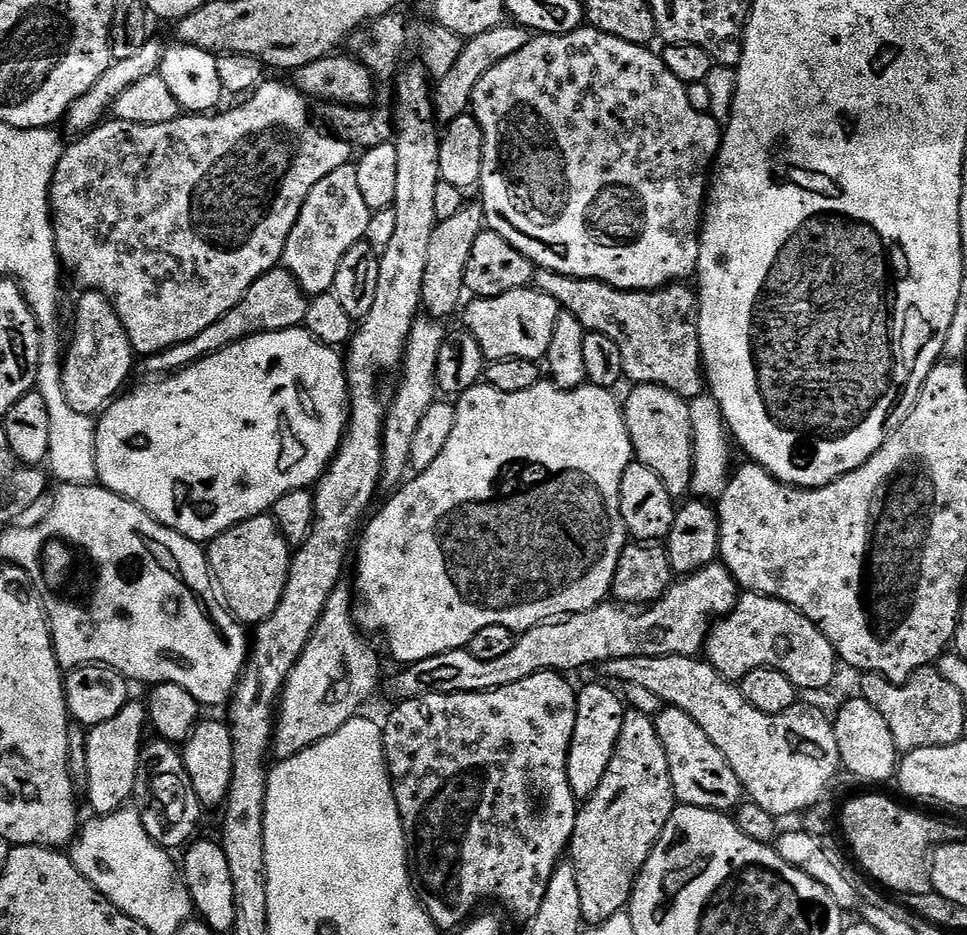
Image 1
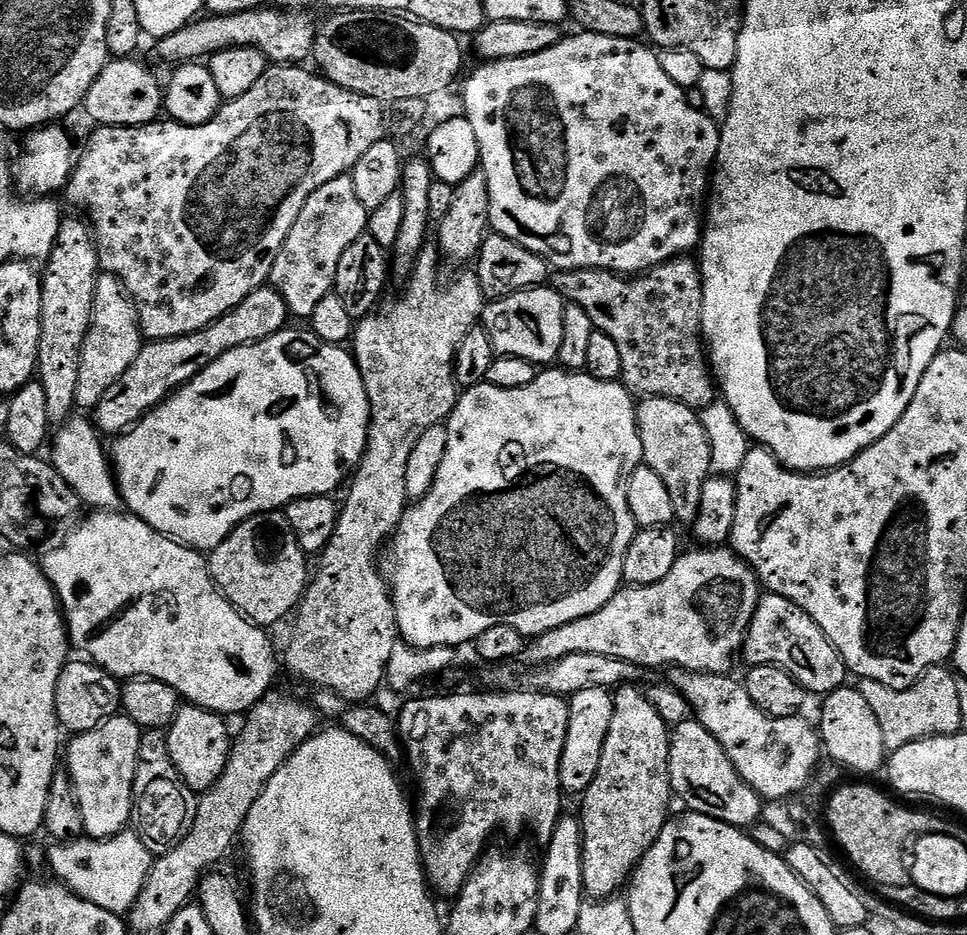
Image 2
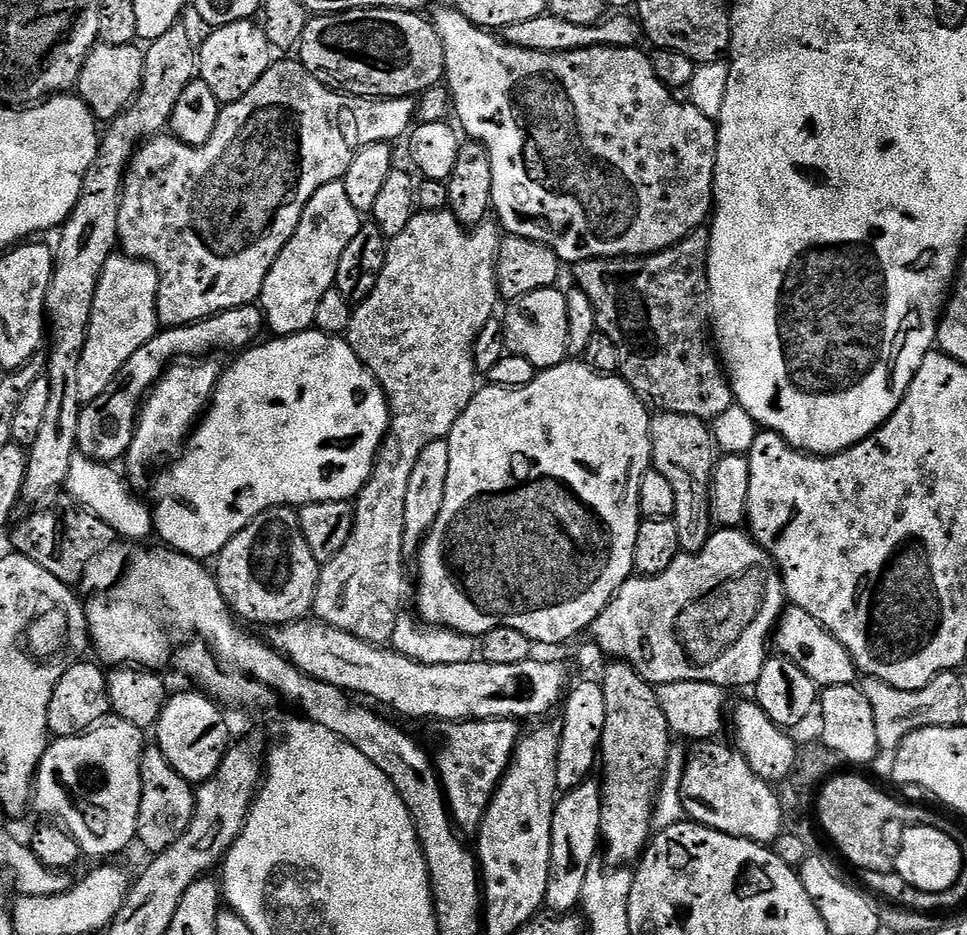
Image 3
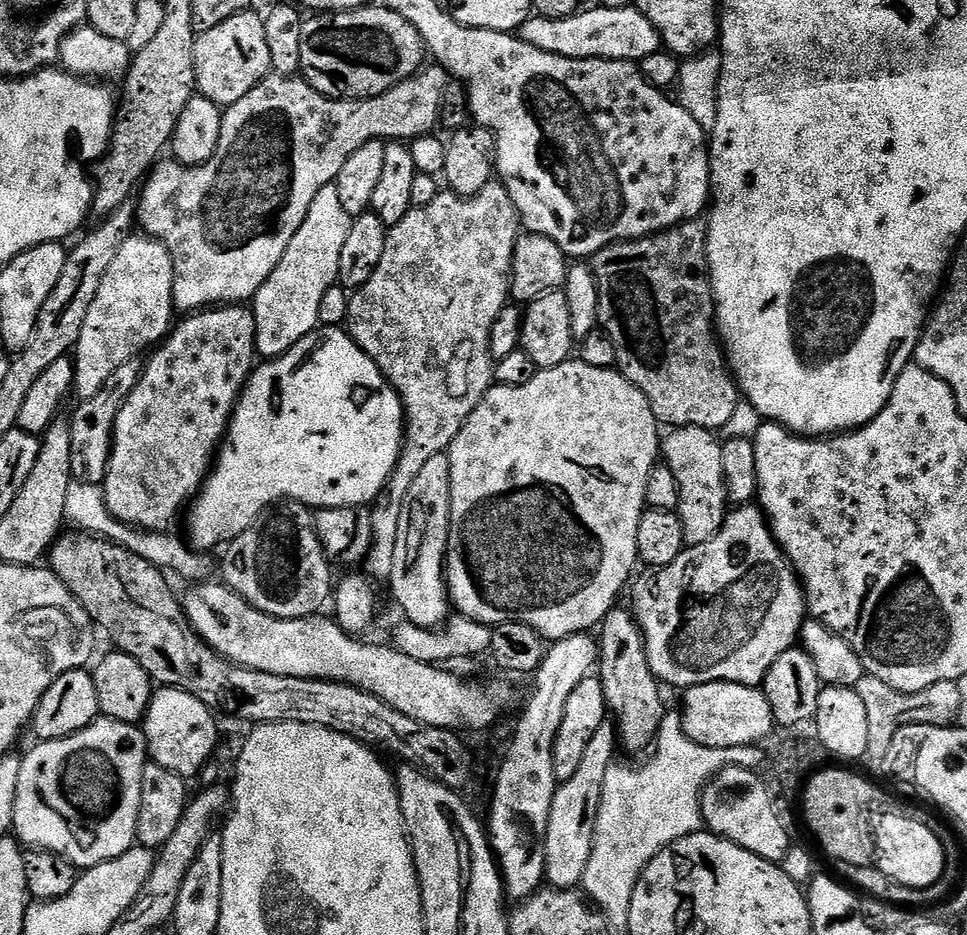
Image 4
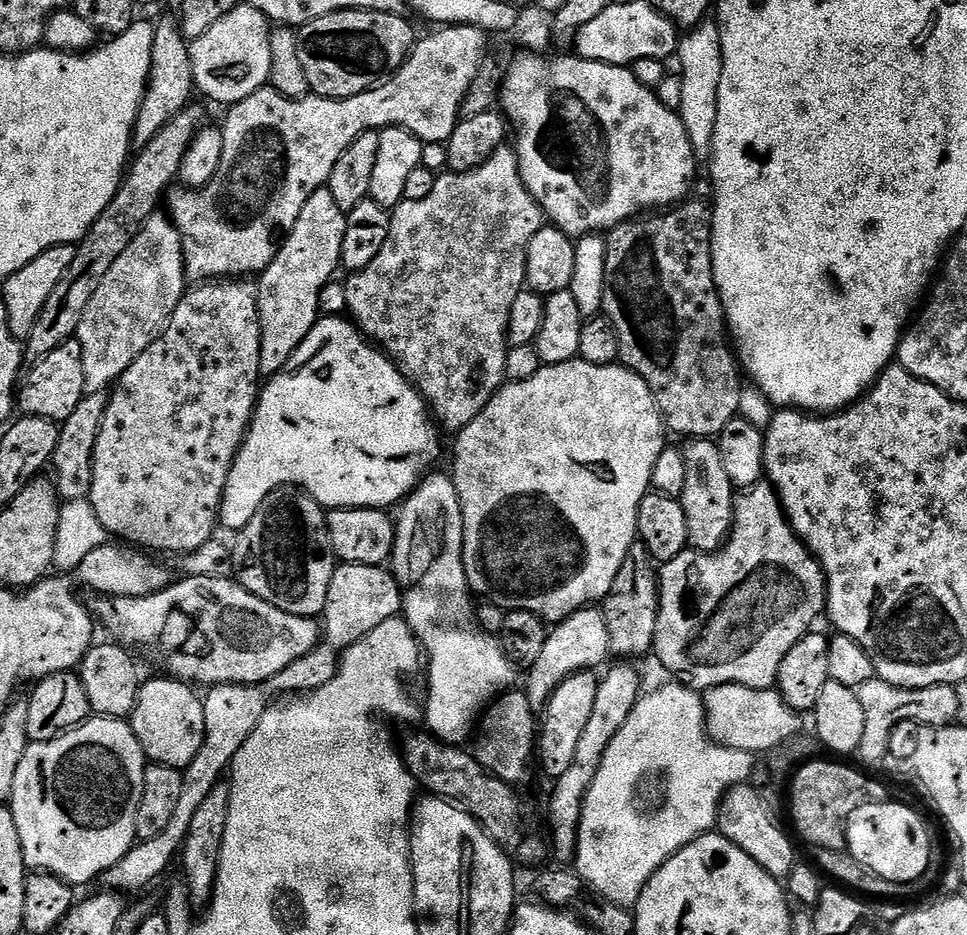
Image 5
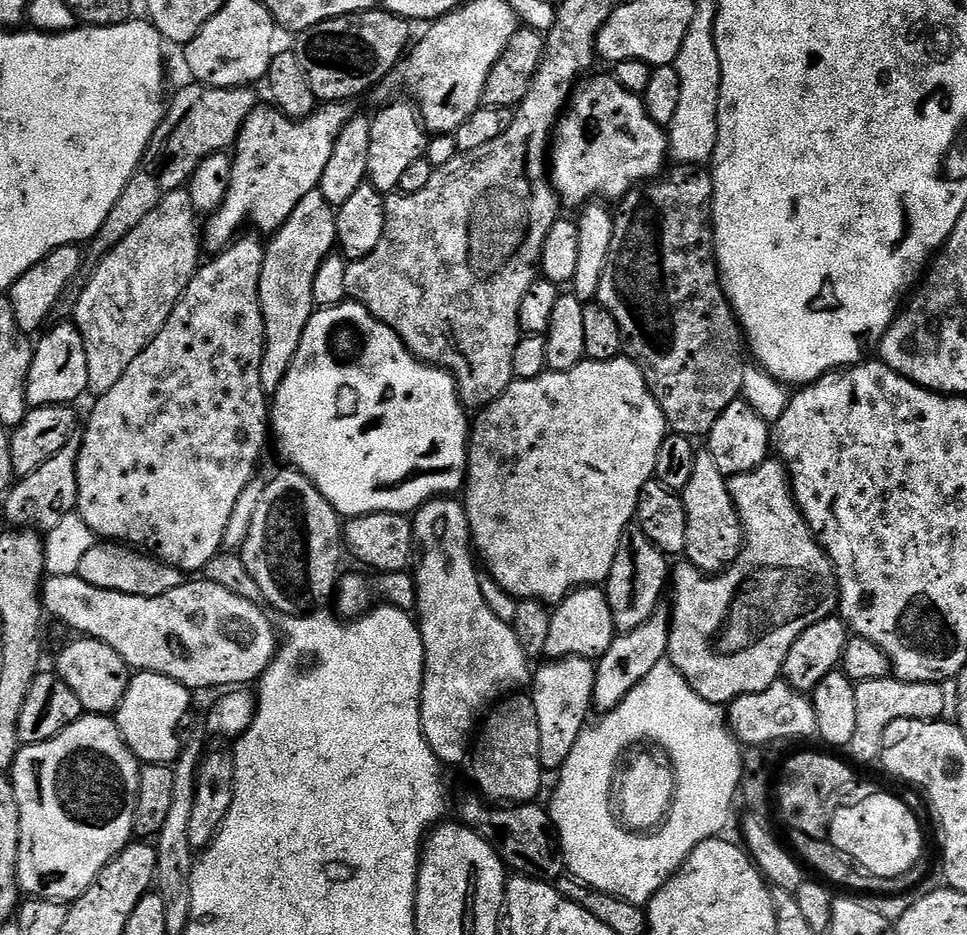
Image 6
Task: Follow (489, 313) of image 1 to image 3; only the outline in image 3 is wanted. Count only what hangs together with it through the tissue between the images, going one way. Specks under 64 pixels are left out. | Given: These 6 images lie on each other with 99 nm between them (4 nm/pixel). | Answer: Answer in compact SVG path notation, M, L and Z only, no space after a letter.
M553 286L534 290L522 298L511 301L502 312L504 346L511 355L530 358L538 370L553 368L569 359L568 322L566 320L566 295Z

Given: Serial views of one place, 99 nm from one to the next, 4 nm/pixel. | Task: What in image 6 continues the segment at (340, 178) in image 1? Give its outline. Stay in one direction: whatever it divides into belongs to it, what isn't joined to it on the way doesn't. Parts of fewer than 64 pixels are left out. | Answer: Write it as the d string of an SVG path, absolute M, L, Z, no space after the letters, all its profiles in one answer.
M318 190L306 194L298 206L294 206L294 214L267 241L264 250L264 265L260 279L260 305L264 315L264 353L262 354L262 386L265 393L275 394L282 386L290 366L294 362L294 354L298 354L298 346L302 342L302 334L310 322L314 311L314 274L318 274L318 266L330 255L333 255L336 243L336 208Z

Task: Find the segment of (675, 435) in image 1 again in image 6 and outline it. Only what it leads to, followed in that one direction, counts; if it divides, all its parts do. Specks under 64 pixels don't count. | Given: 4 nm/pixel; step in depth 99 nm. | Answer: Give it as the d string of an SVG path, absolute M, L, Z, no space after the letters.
M707 450L697 451L694 474L690 474L690 482L686 482L682 499L686 506L686 546L683 555L687 563L705 574L719 574L727 570L744 547L744 527L728 489L728 477L718 470Z

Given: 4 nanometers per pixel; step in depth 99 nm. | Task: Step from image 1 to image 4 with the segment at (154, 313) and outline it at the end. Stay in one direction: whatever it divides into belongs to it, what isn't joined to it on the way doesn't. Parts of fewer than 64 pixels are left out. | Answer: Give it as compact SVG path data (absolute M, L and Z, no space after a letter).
M425 66L415 76L406 78L395 84L390 90L386 90L381 96L369 96L367 100L341 100L330 96L323 96L318 90L314 90L307 80L296 76L278 76L269 74L264 77L262 83L246 98L227 105L222 112L222 130L218 138L218 150L205 164L199 164L191 168L180 164L174 158L164 158L153 167L143 181L139 189L138 203L136 204L136 219L143 235L152 237L153 240L162 242L166 250L170 250L174 262L174 290L172 302L175 311L180 314L191 314L213 306L226 304L238 304L248 302L255 297L257 290L274 274L274 266L282 262L282 254L286 254L286 246L290 246L290 238L298 234L298 226L306 222L306 214L310 211L310 202L314 202L318 190L322 190L328 184L335 184L342 166L346 166L346 158L354 154L354 150L362 150L366 142L382 140L385 142L411 142L420 136L426 136L437 131L442 120L442 113L450 91L450 76L445 69L439 66Z

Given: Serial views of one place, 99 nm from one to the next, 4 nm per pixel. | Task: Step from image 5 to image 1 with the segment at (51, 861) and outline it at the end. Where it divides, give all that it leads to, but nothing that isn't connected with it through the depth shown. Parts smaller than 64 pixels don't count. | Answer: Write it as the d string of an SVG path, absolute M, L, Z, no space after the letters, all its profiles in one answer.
M130 702L122 710L118 710L118 714L110 718L110 722L102 722L87 733L86 757L89 766L89 786L86 799L92 803L92 808L96 811L93 813L116 812L133 799L140 750L145 739L144 728L146 732L147 724L148 714L145 705Z

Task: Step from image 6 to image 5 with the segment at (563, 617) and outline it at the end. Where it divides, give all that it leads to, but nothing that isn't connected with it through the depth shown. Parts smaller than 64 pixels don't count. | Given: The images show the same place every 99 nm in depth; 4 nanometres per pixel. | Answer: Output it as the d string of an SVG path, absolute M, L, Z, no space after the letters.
M589 606L570 614L570 618L560 621L549 631L546 647L528 669L528 685L526 691L528 701L533 710L543 710L548 707L552 692L579 672L599 669L604 659L609 659L610 634L606 630L606 618L599 607Z

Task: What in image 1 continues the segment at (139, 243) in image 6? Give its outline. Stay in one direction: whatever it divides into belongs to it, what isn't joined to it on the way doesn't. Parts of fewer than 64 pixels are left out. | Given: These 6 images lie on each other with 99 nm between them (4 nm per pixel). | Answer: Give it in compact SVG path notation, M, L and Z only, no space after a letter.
M87 290L79 293L80 301L76 304L76 329L72 332L72 341L67 341L66 351L62 356L64 373L62 374L62 386L66 394L66 402L70 402L70 407L78 410L78 414L95 417L103 413L104 409L121 395L124 383L128 380L128 375L132 372L132 360L134 353L132 343L114 310L114 306L100 292L90 292Z

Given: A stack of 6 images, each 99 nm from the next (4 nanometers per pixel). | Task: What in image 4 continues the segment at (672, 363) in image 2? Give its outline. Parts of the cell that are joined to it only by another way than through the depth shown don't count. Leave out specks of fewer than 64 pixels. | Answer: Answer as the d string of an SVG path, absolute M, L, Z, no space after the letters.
M704 218L687 220L669 228L667 232L656 232L652 236L643 236L637 240L622 240L591 257L590 267L598 282L598 314L599 327L614 338L614 346L618 350L616 359L620 375L625 376L650 402L650 410L656 415L661 425L668 424L669 429L698 426L709 430L722 430L726 422L734 415L734 406L742 403L742 393L736 387L735 379L729 369L724 349L718 339L716 327L716 300L712 297L712 273L708 271L708 221Z

